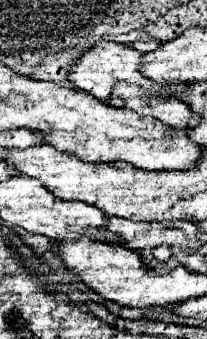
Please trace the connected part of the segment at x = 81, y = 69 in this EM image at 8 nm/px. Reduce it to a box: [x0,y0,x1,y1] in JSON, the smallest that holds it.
[67,41,185,101]

